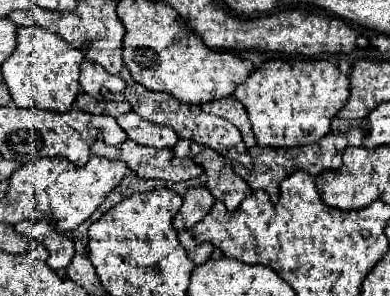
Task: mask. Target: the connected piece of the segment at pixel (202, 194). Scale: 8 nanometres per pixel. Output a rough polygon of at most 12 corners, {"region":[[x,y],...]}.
{"region":[[190,187],[174,229],[190,231],[206,217],[214,197],[206,187]]}

